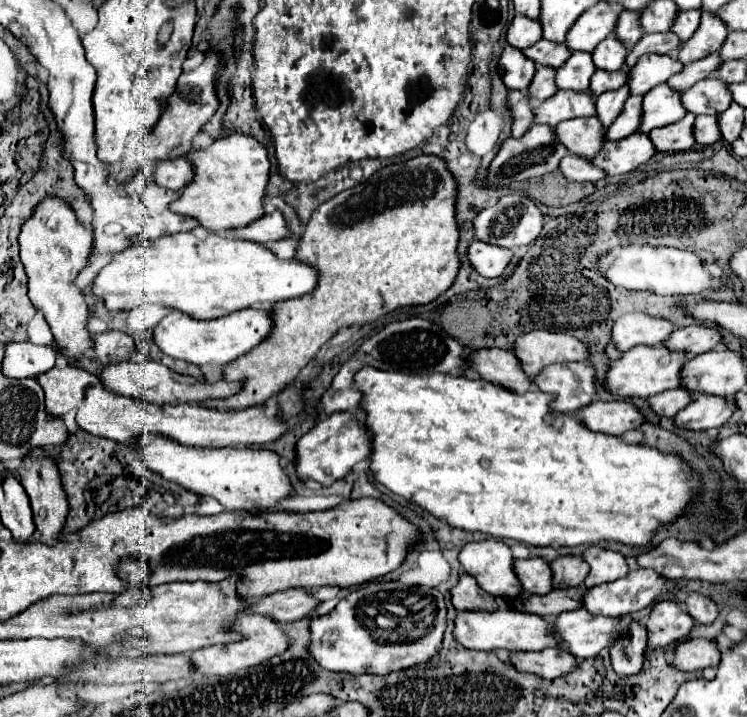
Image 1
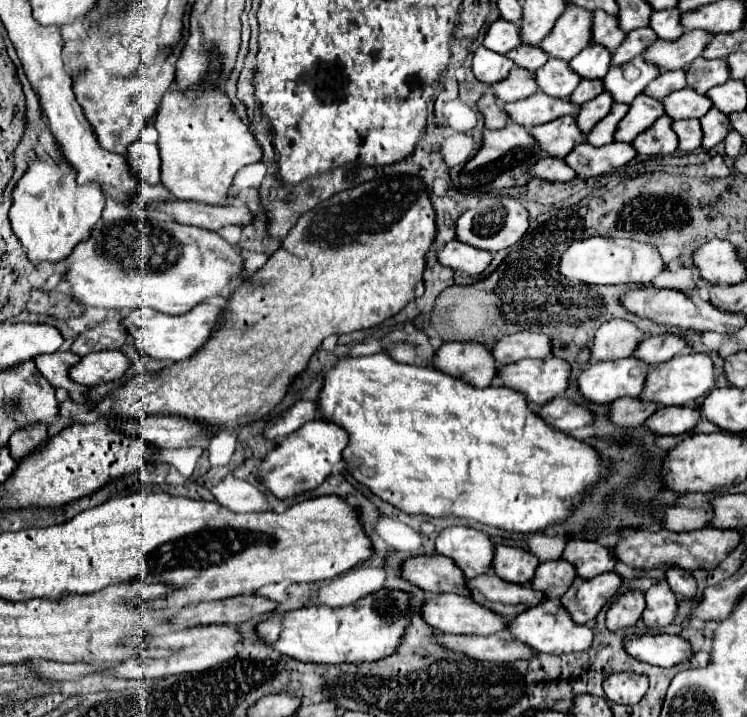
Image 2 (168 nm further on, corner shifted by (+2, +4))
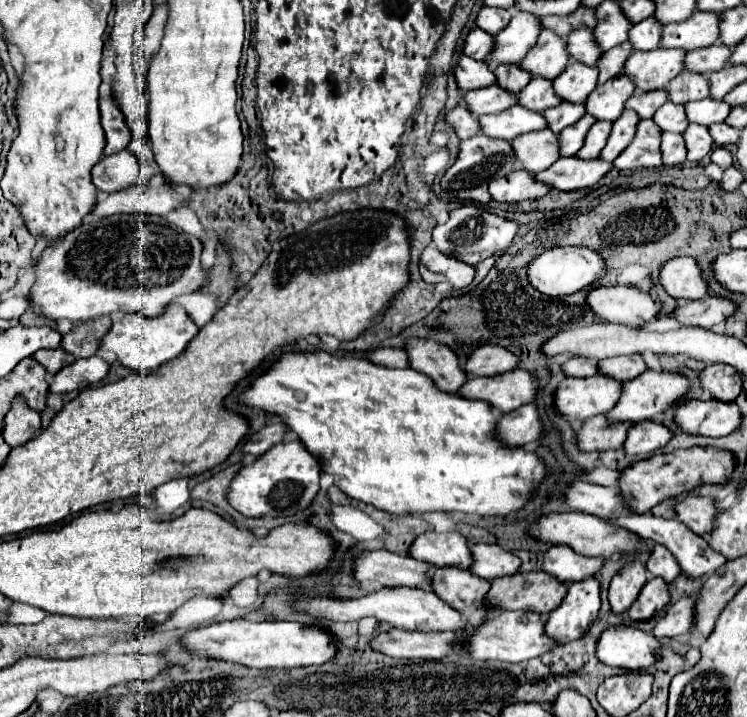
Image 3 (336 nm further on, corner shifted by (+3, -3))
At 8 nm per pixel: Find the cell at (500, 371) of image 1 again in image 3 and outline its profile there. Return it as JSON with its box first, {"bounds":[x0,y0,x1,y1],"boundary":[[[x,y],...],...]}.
{"bounds":[406,338,468,392],"boundary":[[[410,338],[406,342],[406,350],[410,356],[410,368],[432,376],[434,384],[444,392],[458,392],[468,380],[468,372],[464,370],[460,356],[440,342]]]}

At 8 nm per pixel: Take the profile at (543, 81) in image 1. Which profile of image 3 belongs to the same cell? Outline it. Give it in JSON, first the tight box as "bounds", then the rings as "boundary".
{"bounds":[464,84,518,114],"boundary":[[[496,84],[480,88],[480,90],[470,90],[464,92],[464,102],[468,108],[476,114],[498,114],[500,110],[508,110],[510,106],[518,104],[518,94],[512,94]]]}

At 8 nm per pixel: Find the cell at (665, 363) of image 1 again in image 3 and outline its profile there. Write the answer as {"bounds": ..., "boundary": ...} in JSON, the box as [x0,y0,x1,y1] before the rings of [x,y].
{"bounds":[554,374,622,420],"boundary":[[[596,374],[588,378],[566,378],[558,384],[554,406],[564,418],[586,420],[596,414],[610,412],[622,396],[622,382]]]}

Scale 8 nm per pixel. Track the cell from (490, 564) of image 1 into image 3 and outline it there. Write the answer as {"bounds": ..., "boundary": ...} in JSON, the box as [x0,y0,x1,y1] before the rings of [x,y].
{"bounds":[410,532,474,570],"boundary":[[[426,532],[414,540],[410,556],[416,560],[430,562],[438,568],[456,566],[462,570],[470,570],[470,566],[474,564],[472,550],[460,532]]]}

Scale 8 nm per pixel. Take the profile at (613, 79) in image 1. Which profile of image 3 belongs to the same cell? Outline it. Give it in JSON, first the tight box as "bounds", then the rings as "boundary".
{"bounds":[544,102,586,134],"boundary":[[[562,102],[556,108],[548,108],[544,112],[544,116],[548,118],[548,128],[556,130],[556,134],[560,134],[566,126],[574,124],[576,120],[580,120],[586,114],[584,104],[574,104],[574,102]]]}

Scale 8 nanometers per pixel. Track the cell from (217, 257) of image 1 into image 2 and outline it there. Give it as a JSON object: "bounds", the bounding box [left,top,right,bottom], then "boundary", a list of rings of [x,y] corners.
{"bounds":[65,219,241,315],"boundary":[[[123,219],[103,225],[101,221],[93,227],[89,239],[77,243],[73,253],[65,259],[67,271],[65,281],[71,285],[69,297],[85,307],[103,307],[103,309],[137,309],[149,307],[169,315],[181,315],[203,303],[207,297],[219,295],[227,287],[229,279],[241,271],[241,255],[237,247],[229,245],[217,233],[181,225],[177,221],[147,221],[147,219]]]}

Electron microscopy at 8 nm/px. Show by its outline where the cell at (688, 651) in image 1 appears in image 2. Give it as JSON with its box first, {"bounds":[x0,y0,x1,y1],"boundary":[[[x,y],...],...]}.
{"bounds":[623,635,689,667],"boundary":[[[627,635],[623,639],[623,649],[637,661],[645,661],[659,667],[673,667],[689,659],[689,643],[679,635]]]}

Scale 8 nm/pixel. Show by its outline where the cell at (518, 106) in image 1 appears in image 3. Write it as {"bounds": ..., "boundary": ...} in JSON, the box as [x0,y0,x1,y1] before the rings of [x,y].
{"bounds":[446,104,480,140],"boundary":[[[458,104],[454,110],[450,110],[450,112],[446,114],[446,120],[448,120],[448,124],[454,128],[454,132],[456,132],[462,140],[480,134],[480,122],[478,122],[478,118],[468,110],[466,104]]]}

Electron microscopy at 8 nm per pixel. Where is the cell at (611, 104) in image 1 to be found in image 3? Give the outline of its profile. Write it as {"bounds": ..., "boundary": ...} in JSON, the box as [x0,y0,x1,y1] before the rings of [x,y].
{"bounds":[560,114,596,156],"boundary":[[[584,114],[584,118],[580,118],[576,124],[568,126],[568,130],[562,130],[560,132],[560,144],[562,144],[560,156],[576,154],[584,146],[584,138],[594,122],[596,122],[596,118],[592,118],[592,114]]]}

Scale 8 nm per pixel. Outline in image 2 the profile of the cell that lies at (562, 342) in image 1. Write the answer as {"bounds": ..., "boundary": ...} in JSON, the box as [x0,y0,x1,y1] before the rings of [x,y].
{"bounds":[491,331,551,365],"boundary":[[[529,331],[505,335],[491,347],[491,355],[493,359],[497,359],[499,365],[515,363],[527,357],[545,359],[551,355],[551,341],[547,335],[529,333]]]}

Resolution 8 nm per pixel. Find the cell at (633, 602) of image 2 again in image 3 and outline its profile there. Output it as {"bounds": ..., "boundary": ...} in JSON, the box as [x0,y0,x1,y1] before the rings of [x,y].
{"bounds":[608,560,648,616],"boundary":[[[634,560],[634,562],[628,562],[620,574],[616,574],[612,578],[612,584],[610,584],[610,592],[608,592],[608,602],[610,602],[610,608],[612,612],[618,616],[618,614],[626,614],[628,608],[636,602],[640,590],[644,588],[644,584],[648,582],[648,574],[646,574],[646,568]]]}

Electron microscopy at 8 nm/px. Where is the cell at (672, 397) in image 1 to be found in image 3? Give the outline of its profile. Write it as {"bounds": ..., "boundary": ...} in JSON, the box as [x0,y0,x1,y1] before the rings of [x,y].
{"bounds":[578,414,634,450],"boundary":[[[606,414],[592,416],[578,430],[580,448],[582,450],[622,448],[632,424],[634,422],[610,422]]]}

